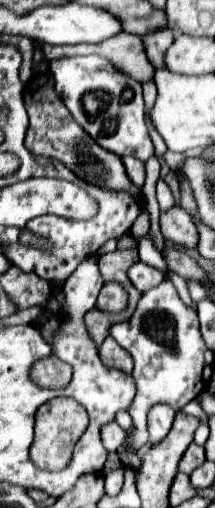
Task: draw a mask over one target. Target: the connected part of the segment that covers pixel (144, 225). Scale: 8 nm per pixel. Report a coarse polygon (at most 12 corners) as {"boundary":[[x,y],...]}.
{"boundary":[[141,213],[131,228],[138,249],[139,240],[149,233],[149,213]]}

